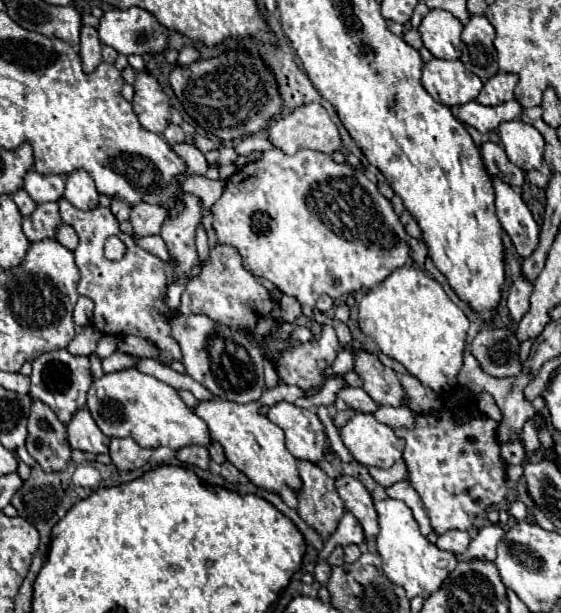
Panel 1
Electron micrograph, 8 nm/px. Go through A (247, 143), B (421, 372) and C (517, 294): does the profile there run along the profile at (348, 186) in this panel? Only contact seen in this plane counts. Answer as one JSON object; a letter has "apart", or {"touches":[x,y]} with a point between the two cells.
{"A":{"touches":[267,149]},"B":{"touches":[388,276]},"C":"apart"}

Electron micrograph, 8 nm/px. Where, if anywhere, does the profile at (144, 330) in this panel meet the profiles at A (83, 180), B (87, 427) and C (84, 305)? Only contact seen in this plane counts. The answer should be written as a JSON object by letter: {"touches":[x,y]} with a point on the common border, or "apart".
{"A":{"touches":[78,207]},"B":"apart","C":{"touches":[93,305]}}

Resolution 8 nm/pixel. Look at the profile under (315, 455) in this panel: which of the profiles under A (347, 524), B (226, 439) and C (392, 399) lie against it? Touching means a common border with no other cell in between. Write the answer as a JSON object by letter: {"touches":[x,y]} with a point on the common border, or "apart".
{"A":"apart","B":{"touches":[283,436]},"C":"apart"}

